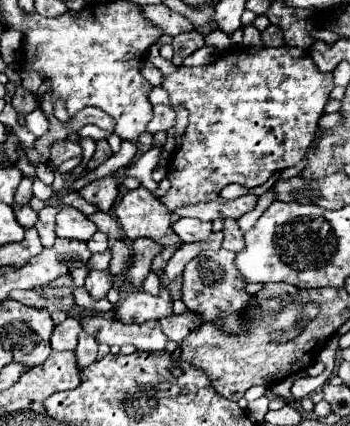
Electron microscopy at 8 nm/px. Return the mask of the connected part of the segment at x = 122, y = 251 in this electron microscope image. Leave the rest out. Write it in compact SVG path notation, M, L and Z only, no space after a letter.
M117 240L111 248L111 264L109 270L113 270L113 274L121 274L127 270L127 266L131 264L131 250L123 240Z

